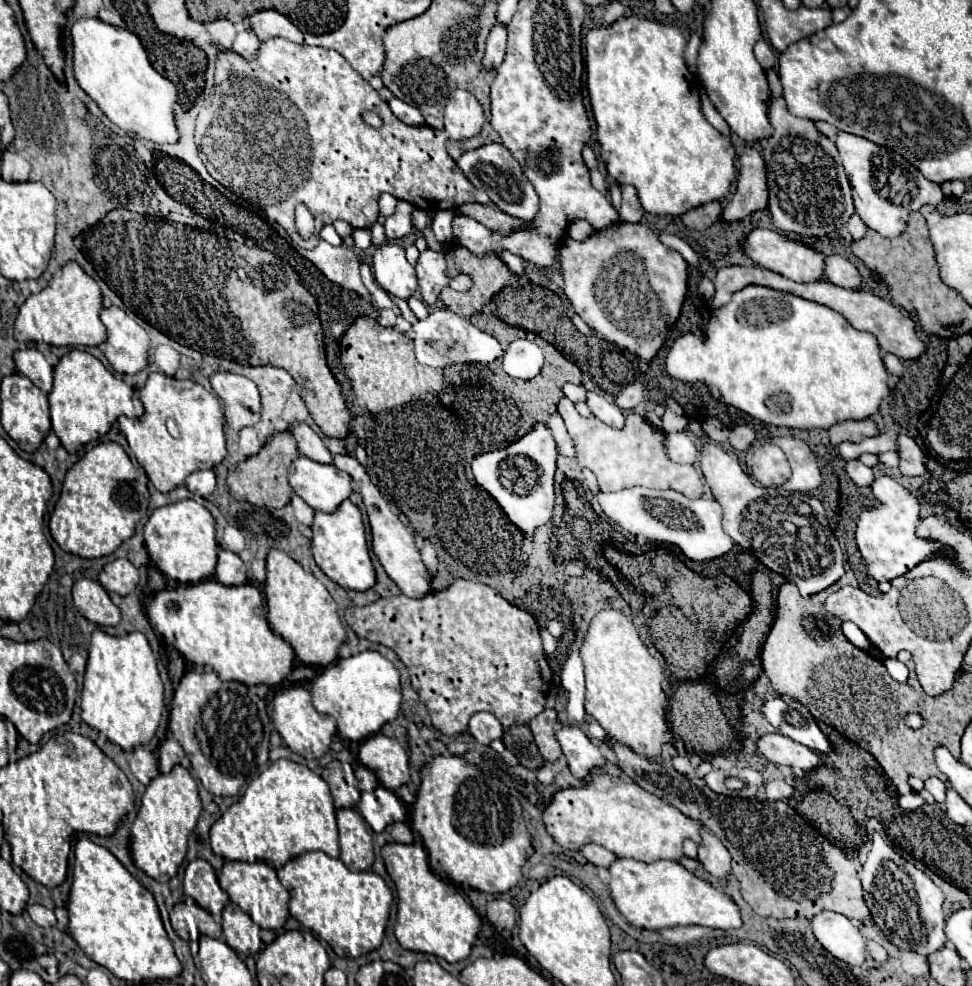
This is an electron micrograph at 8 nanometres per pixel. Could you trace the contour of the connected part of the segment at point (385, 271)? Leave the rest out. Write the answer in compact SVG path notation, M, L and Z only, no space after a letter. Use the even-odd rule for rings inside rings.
M384 244L374 254L374 278L388 294L408 300L416 290L416 272L404 256L404 248L398 244Z

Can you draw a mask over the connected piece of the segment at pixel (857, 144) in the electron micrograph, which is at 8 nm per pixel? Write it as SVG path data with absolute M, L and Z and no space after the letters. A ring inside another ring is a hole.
M838 132L836 136L836 148L840 152L846 176L854 190L852 198L856 214L868 228L876 230L880 236L900 236L906 230L908 214L912 210L920 210L920 206L924 204L936 206L944 200L944 194L938 184L926 180L920 174L920 170L916 170L908 160L904 160L900 154L892 150L874 146L874 142L866 142L866 138L842 132Z

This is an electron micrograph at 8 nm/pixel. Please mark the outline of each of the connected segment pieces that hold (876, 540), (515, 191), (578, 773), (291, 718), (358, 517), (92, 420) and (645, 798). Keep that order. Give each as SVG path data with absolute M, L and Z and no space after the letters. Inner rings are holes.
M878 476L872 482L872 492L880 504L874 508L860 510L858 524L856 524L856 544L866 564L868 576L872 576L878 582L894 580L896 576L906 574L920 562L926 562L938 556L944 556L950 560L954 558L954 550L950 546L944 546L938 540L920 538L916 534L916 528L920 524L920 502L910 490L900 486L890 476Z
M486 144L480 146L476 150L464 152L458 160L456 160L458 168L462 170L462 174L480 190L484 190L488 194L488 198L508 216L520 218L520 220L532 220L538 212L538 194L534 192L534 186L530 184L530 180L524 176L522 166L518 166L518 162L514 162L512 154L502 146L502 144Z
M560 726L556 730L556 738L562 746L564 756L568 758L568 766L578 780L584 780L594 766L604 766L606 758L600 756L598 746L594 746L588 736L578 726Z
M302 686L284 690L274 696L274 726L280 732L284 744L294 752L298 752L300 756L304 756L306 760L320 758L322 754L326 754L332 742L332 736L336 732L336 722L314 710L312 696Z
M346 500L342 502L342 506L338 506L334 514L316 512L312 532L314 532L314 538L312 538L314 560L328 578L332 578L342 588L356 590L356 592L366 592L376 584L376 570L370 560L364 522L358 506Z
M72 348L68 354L64 354L54 368L54 388L48 394L48 402L52 414L52 430L70 454L76 454L88 442L94 442L98 436L106 434L118 416L126 414L136 418L144 412L134 388L116 378L96 356L78 348Z
M596 774L584 788L560 790L544 810L544 824L548 834L568 850L578 850L580 846L594 842L614 852L618 858L634 858L640 862L662 858L680 860L682 840L692 838L694 842L700 842L698 830L702 826L698 820L674 810L636 782L608 774Z

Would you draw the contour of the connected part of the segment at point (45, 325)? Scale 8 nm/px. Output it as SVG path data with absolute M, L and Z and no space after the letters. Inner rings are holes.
M70 260L42 292L32 294L20 306L14 336L18 342L46 342L52 346L98 346L106 340L106 328L98 316L100 310L100 286L80 268L78 262Z

